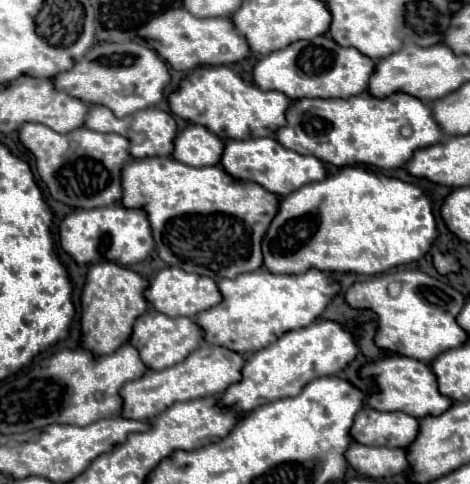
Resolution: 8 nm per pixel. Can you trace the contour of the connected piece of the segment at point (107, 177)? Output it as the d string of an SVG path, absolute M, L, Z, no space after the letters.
M23 124L19 130L21 144L35 156L35 166L41 182L47 186L51 198L57 202L63 202L73 208L99 208L99 206L111 206L121 200L121 168L129 160L129 142L125 136L119 134L101 134L93 132L89 128L77 128L69 134L57 134L51 128L43 124Z

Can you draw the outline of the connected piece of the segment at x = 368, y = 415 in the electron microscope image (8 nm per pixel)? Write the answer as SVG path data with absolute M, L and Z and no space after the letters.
M361 408L351 428L351 438L365 446L407 448L419 430L419 420L405 412L379 412Z

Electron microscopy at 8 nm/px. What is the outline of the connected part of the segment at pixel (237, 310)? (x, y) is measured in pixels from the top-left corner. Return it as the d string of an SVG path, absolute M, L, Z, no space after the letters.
M263 268L251 274L239 274L235 280L221 278L217 282L217 288L223 300L205 312L199 312L195 324L203 330L203 340L209 346L223 346L239 354L261 350L263 346L275 342L279 334L309 326L315 322L315 318L321 316L321 312L327 308L327 302L339 292L339 284L331 282L329 274L321 270L283 276L271 274Z

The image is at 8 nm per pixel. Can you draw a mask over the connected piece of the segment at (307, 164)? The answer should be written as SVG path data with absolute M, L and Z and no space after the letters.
M275 138L253 140L227 140L221 154L221 168L237 182L257 182L275 196L287 196L299 186L325 178L325 166L315 156L303 156L283 148Z

